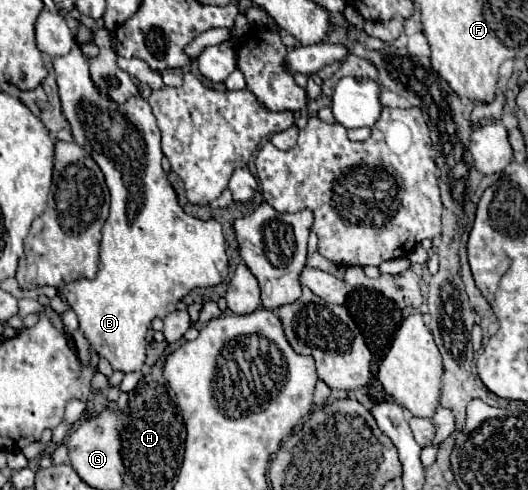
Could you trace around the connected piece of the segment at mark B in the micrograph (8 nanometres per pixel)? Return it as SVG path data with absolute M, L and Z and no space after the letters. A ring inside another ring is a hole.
M75 43L71 53L65 57L53 59L55 79L61 97L61 111L71 127L73 141L91 151L91 159L99 165L105 175L105 183L111 193L111 213L105 221L101 233L101 253L99 253L99 271L93 281L81 279L61 287L61 295L69 301L71 309L79 319L79 329L87 335L93 349L105 357L113 371L133 373L141 371L145 363L147 347L147 329L151 327L153 317L169 315L181 297L185 297L195 287L219 285L227 277L227 255L225 255L225 237L221 225L215 219L201 221L187 215L179 203L173 187L167 181L167 175L161 167L161 129L151 111L151 105L141 95L129 97L125 103L115 103L105 93L101 93L89 75L87 59L81 53L81 45Z

